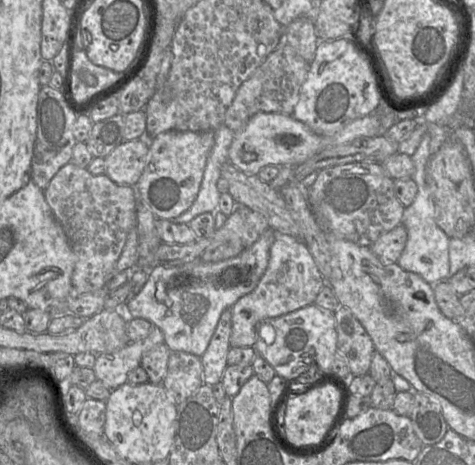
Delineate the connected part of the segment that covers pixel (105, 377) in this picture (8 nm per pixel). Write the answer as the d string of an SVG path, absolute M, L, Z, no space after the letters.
M153 326L146 338L130 342L113 353L97 355L92 368L96 379L110 390L118 388L127 383L128 373L140 366L143 355L162 343L163 332Z

